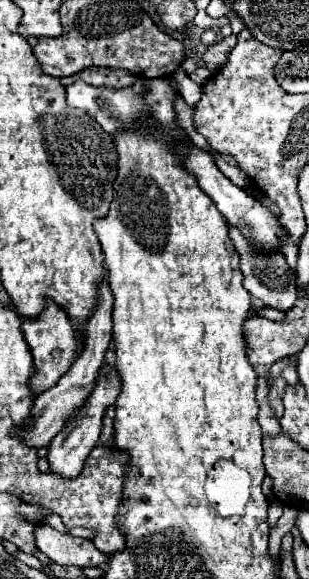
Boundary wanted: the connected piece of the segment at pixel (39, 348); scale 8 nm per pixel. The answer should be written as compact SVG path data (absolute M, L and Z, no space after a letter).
M51 302L47 304L47 308L41 312L39 318L23 320L21 328L33 354L35 374L33 374L33 380L29 380L29 384L33 384L33 392L37 396L47 388L51 388L53 384L57 384L57 380L69 370L73 360L79 356L79 352L83 352L83 340L75 336L75 330L67 314L57 304L51 304Z

